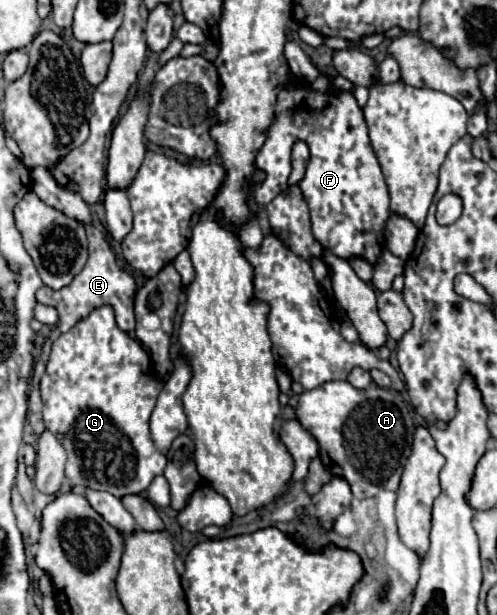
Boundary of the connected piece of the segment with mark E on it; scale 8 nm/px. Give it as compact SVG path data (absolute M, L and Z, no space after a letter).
M86 226L86 234L88 234L88 262L84 266L84 270L64 288L60 290L52 290L48 286L42 286L38 292L36 292L36 300L42 302L42 304L48 304L48 306L54 306L60 314L60 322L58 326L50 332L50 336L46 338L44 342L44 348L42 348L42 356L40 360L34 364L34 374L32 374L32 392L30 392L30 406L28 406L28 422L30 426L34 428L36 434L42 434L44 432L44 422L42 422L42 400L40 400L40 378L44 376L44 370L46 370L46 360L48 360L48 354L50 354L50 346L52 342L68 332L76 322L80 322L82 318L86 318L92 310L100 308L100 306L112 306L114 310L114 316L116 316L116 324L120 330L124 332L132 332L134 330L134 294L136 294L136 280L130 272L122 270L116 262L116 254L112 252L112 246L110 242L106 240L104 232L100 232L96 226Z

